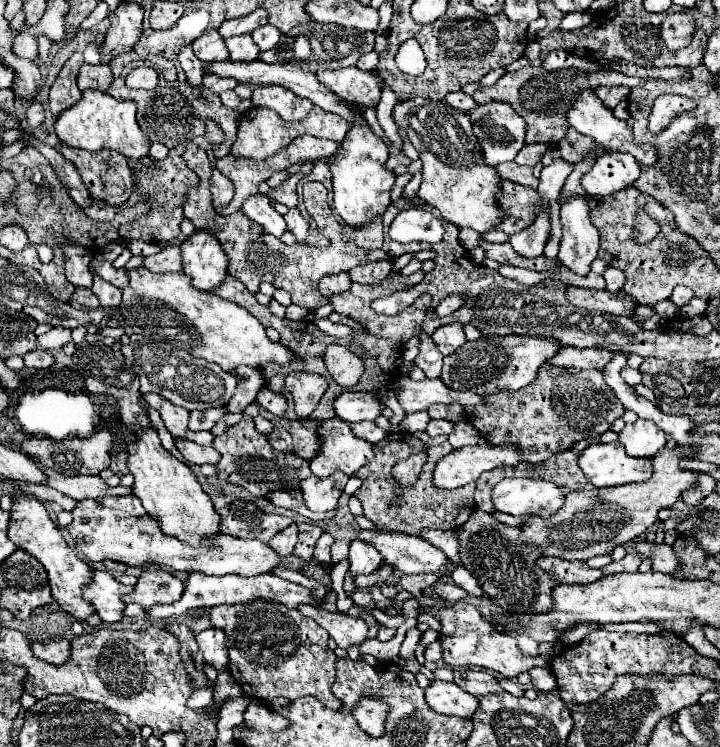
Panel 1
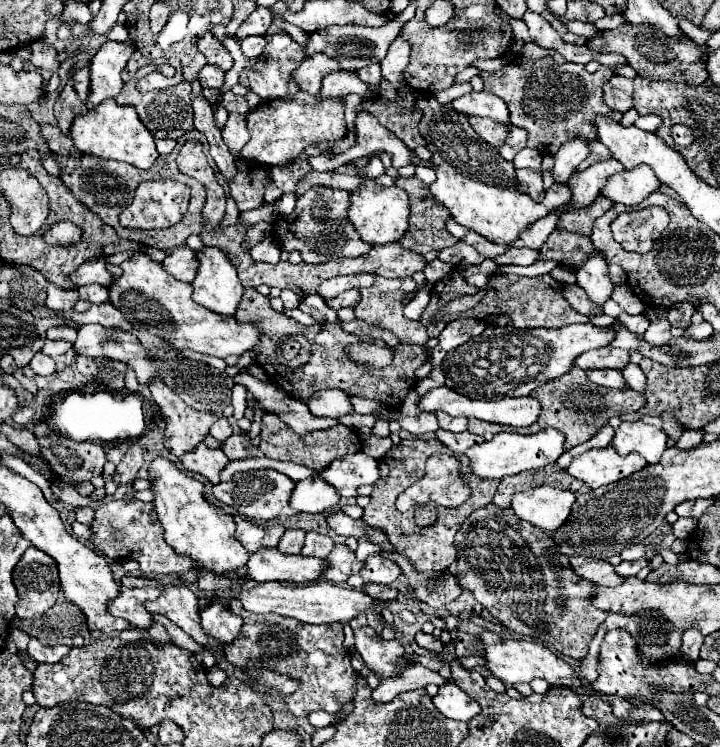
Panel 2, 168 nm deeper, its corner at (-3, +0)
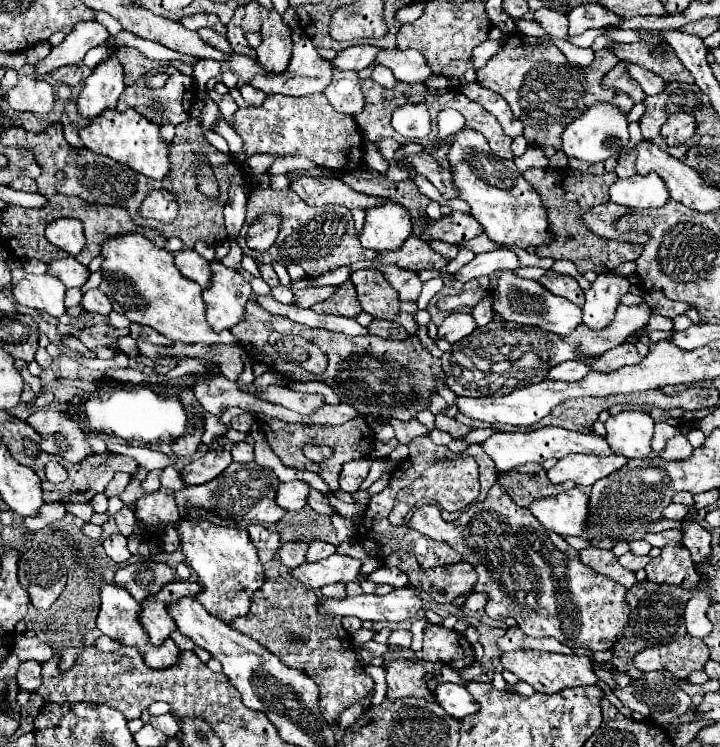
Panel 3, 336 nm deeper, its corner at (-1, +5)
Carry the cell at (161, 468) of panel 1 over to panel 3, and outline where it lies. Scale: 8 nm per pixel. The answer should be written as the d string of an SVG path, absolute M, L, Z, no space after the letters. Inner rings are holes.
M181 519L179 533L181 533L181 549L187 557L187 565L199 575L201 585L205 587L205 591L197 595L201 605L213 617L219 617L225 623L233 621L239 615L247 615L253 593L265 581L263 563L259 561L257 549L249 541L247 531L217 527L207 521Z

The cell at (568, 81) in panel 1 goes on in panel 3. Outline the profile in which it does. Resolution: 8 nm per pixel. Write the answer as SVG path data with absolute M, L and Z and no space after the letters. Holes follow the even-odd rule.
M511 33L501 51L477 71L477 83L499 93L511 107L513 115L525 127L525 139L529 145L551 145L561 149L561 133L565 127L587 111L597 101L607 101L621 107L623 113L633 109L633 101L623 91L611 91L603 87L603 77L619 63L613 51L597 51L589 67L569 63L565 55L543 37L527 37L523 33Z

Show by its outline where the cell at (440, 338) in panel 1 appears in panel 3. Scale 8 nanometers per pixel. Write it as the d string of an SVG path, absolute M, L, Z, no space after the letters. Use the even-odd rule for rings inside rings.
M451 313L441 325L439 325L439 339L447 339L449 343L457 343L463 337L471 335L475 331L475 319L469 313Z

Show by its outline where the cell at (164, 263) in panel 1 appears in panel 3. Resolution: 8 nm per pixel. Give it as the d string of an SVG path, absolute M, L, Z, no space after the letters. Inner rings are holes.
M183 249L179 253L175 253L175 265L177 269L191 281L197 281L203 289L209 285L211 279L211 269L209 269L209 261L205 261L199 253L195 253L193 249Z

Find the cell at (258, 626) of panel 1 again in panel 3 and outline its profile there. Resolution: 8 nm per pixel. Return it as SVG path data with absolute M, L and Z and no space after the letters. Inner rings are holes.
M265 581L257 595L253 595L249 613L233 619L229 627L261 643L287 667L299 669L309 675L321 691L319 707L323 717L327 719L327 723L337 723L339 715L347 707L373 693L375 683L359 665L357 655L351 647L351 637L341 625L341 617L321 615L317 611L317 603L317 593L303 583L291 585L289 581ZM291 635L299 635L305 641L293 641Z

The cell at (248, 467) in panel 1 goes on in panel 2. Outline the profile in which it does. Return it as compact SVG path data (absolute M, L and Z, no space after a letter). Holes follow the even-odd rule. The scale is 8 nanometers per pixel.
M231 434L223 444L221 450L229 460L243 460L243 458L261 458L263 452L251 442L247 434Z

